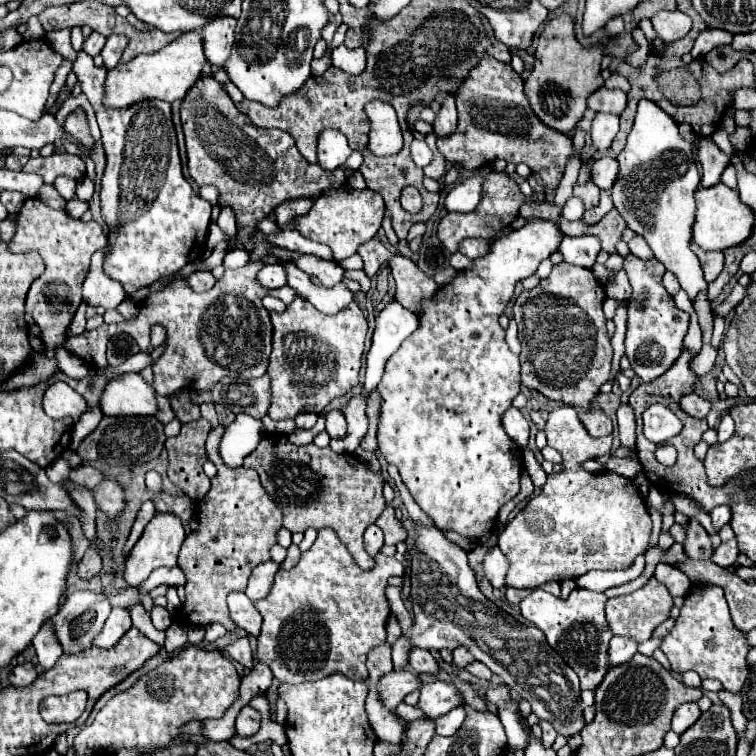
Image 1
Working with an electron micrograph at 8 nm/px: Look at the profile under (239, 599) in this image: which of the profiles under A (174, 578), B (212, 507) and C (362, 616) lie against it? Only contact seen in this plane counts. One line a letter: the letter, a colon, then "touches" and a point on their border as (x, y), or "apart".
A: apart
B: touches (227, 606)
C: touches (261, 618)

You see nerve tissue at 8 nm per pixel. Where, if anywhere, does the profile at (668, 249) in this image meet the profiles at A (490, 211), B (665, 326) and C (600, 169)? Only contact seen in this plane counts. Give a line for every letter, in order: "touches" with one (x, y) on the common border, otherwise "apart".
A: apart
B: touches (660, 262)
C: touches (617, 173)

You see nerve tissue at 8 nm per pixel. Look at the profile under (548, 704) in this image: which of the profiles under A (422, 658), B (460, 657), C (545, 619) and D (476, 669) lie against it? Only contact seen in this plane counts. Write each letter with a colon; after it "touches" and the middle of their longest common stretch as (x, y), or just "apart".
A: touches (417, 648)
B: touches (467, 650)
C: touches (558, 654)
D: touches (487, 667)

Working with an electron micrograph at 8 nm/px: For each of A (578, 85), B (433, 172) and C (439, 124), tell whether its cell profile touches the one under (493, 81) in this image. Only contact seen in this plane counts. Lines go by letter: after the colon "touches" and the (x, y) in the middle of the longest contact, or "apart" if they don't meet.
A: touches (536, 112)
B: touches (442, 154)
C: touches (457, 119)

